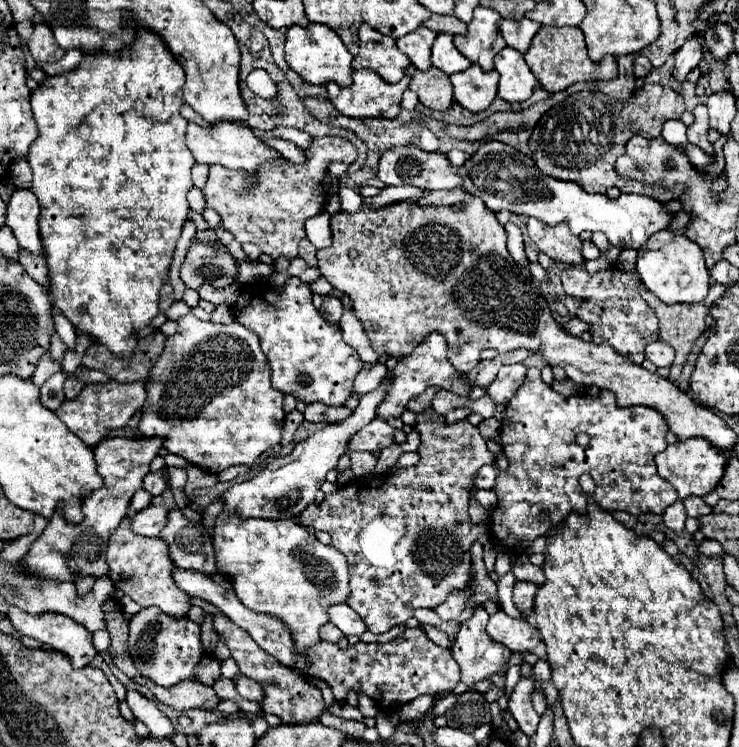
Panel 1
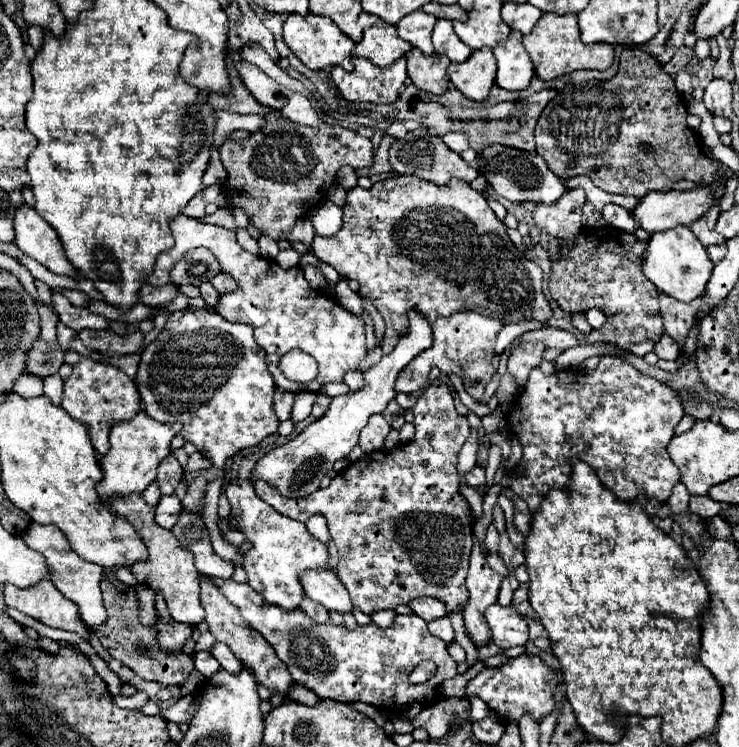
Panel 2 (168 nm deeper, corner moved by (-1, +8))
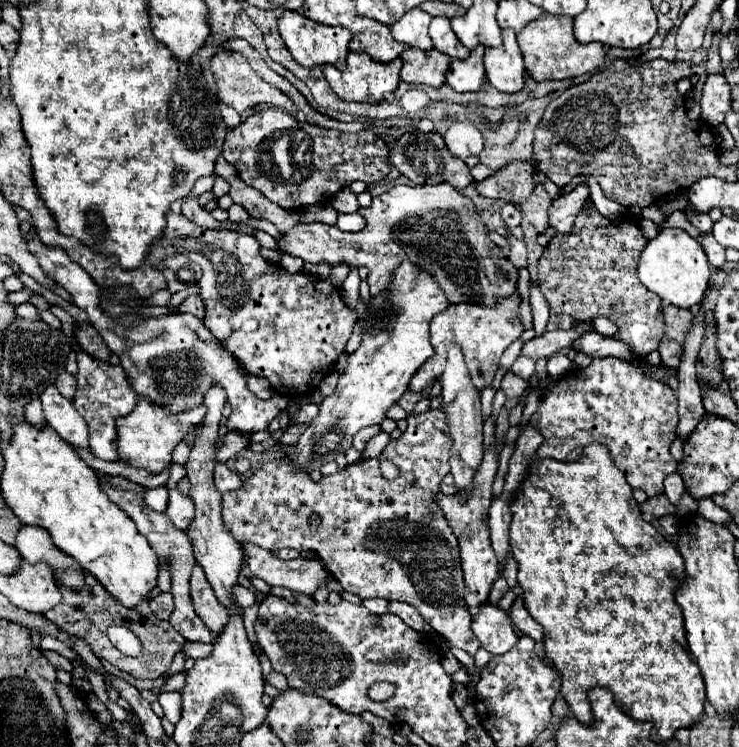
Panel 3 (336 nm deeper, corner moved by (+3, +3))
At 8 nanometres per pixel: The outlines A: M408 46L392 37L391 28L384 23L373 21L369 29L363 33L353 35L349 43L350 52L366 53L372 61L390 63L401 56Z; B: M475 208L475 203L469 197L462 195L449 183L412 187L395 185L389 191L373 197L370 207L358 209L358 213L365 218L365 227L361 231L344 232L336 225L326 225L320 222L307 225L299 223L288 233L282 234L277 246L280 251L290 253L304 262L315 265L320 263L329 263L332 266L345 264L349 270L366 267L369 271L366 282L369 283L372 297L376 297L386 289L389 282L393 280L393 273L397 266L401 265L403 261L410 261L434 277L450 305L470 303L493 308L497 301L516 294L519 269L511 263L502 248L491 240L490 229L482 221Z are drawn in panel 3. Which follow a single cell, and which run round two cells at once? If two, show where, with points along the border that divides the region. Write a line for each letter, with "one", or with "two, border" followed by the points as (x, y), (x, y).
A: one
B: one

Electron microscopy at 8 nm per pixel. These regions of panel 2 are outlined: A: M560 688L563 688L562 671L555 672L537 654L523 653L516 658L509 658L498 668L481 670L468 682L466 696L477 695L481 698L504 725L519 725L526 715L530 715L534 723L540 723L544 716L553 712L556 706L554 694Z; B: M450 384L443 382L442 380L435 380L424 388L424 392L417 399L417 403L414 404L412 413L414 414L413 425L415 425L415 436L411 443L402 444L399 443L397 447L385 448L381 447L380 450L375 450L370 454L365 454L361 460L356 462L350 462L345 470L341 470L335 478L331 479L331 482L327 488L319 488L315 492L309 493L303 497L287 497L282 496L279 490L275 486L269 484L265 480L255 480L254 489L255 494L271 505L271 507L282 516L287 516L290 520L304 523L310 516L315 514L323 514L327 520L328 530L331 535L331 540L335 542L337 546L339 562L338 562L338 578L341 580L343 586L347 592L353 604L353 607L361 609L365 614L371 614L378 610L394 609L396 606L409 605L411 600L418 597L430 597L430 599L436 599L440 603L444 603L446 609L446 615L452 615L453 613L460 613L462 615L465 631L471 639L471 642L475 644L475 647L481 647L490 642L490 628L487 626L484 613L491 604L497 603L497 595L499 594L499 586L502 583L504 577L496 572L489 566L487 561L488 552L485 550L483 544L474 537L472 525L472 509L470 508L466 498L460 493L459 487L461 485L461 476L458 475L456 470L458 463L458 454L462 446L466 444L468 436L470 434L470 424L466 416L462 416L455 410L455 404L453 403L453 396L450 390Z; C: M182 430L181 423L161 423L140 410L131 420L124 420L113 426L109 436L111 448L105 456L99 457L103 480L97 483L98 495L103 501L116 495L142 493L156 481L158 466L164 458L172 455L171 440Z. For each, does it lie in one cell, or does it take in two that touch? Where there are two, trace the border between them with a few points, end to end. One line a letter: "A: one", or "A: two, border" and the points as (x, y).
A: one
B: two, border (474, 537), (465, 576), (467, 601), (463, 611), (460, 613)
C: one

